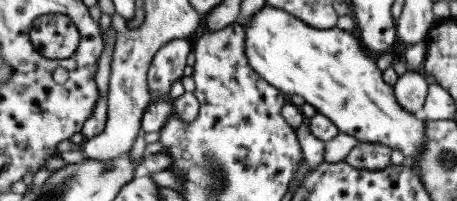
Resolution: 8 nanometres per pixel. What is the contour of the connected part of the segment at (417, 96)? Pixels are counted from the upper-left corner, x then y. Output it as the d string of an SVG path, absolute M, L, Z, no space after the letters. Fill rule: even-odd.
M421 71L405 72L393 84L395 101L411 115L419 115L430 80Z

